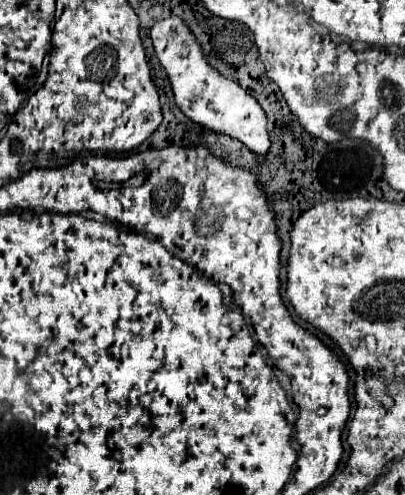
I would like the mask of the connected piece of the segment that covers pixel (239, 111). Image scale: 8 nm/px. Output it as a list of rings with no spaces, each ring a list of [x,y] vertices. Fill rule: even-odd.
[[[169,17],[157,21],[151,27],[149,35],[155,47],[155,55],[169,77],[175,103],[183,111],[183,115],[193,123],[209,127],[211,131],[227,133],[243,141],[249,147],[249,151],[253,150],[257,157],[265,159],[271,147],[265,111],[243,87],[239,87],[237,81],[223,77],[219,71],[215,71],[209,65],[189,25],[181,17]]]

